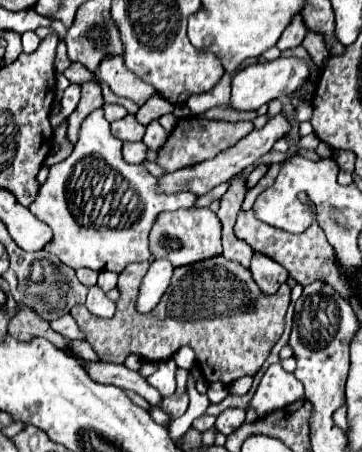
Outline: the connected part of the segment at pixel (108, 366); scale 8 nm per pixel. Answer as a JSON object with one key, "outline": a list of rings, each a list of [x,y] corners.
{"outline":[[[86,361],[86,373],[98,383],[108,383],[108,385],[116,385],[120,389],[136,391],[150,405],[158,405],[162,399],[160,393],[152,385],[148,385],[146,379],[140,377],[140,373],[130,371],[126,365],[116,365],[116,363],[108,363],[108,361]]]}

